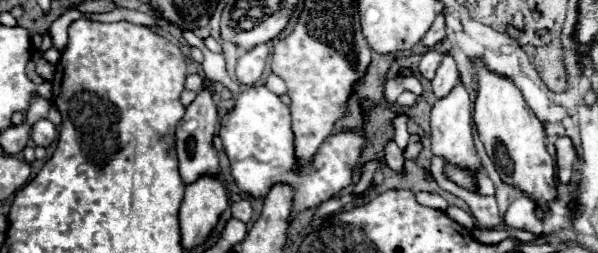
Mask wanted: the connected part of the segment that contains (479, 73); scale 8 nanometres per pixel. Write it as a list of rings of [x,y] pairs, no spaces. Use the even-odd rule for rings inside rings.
[[[472,58],[470,62],[474,66],[478,86],[474,102],[474,122],[478,136],[484,142],[488,156],[494,160],[500,178],[506,184],[532,194],[532,198],[538,202],[540,218],[544,218],[544,208],[556,198],[554,160],[546,152],[544,126],[536,118],[534,110],[528,106],[528,102],[524,100],[520,88],[514,84],[512,78],[490,72],[480,58]]]

